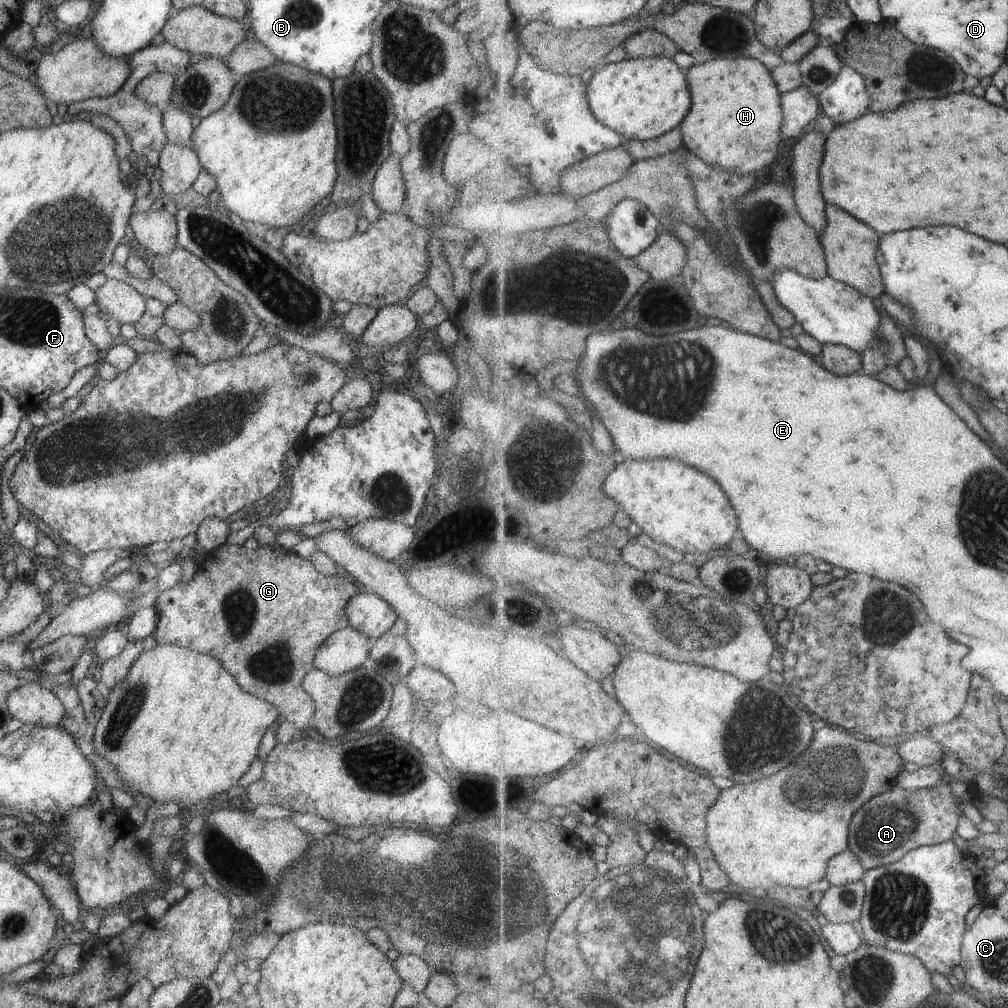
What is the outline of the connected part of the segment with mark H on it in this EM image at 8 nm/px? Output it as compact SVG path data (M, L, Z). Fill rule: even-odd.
M740 57L717 58L704 64L695 63L685 72L693 102L686 120L680 125L682 143L686 148L715 169L751 174L773 166L779 156L779 144L785 120L782 94L775 83L772 71L757 58Z

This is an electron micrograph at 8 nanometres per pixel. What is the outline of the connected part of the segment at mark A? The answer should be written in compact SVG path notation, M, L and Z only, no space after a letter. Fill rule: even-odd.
M948 779L943 780L938 786L922 790L901 788L901 784L898 783L889 792L875 796L855 814L850 826L850 851L862 861L866 871L882 868L899 862L913 850L953 842L953 834L956 833L959 823L957 820L961 815L964 814L951 794Z

